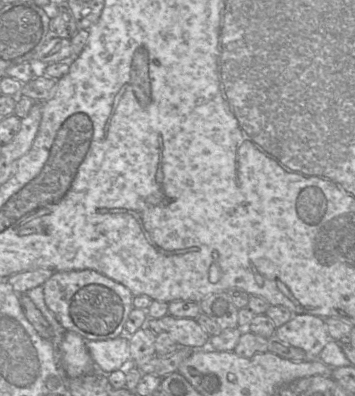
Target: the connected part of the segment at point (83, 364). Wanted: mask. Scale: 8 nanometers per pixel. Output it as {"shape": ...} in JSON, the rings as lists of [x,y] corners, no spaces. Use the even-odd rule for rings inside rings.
{"shape":[[[66,331],[64,334],[59,346],[59,358],[69,378],[81,377],[97,369],[85,339],[72,331]]]}

